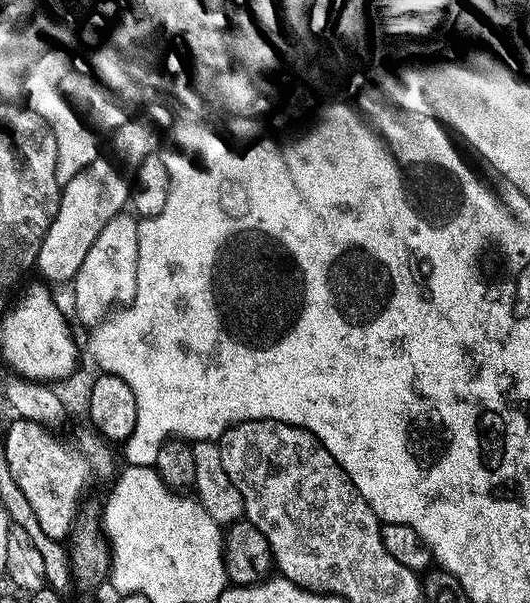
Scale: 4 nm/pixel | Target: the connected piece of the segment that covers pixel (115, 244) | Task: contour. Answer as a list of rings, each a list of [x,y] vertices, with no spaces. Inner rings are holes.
[[[121,213],[101,229],[101,237],[93,241],[81,269],[73,280],[75,287],[75,315],[94,329],[116,310],[117,305],[126,305],[135,298],[137,289],[137,261],[139,260],[139,226],[134,214]]]

